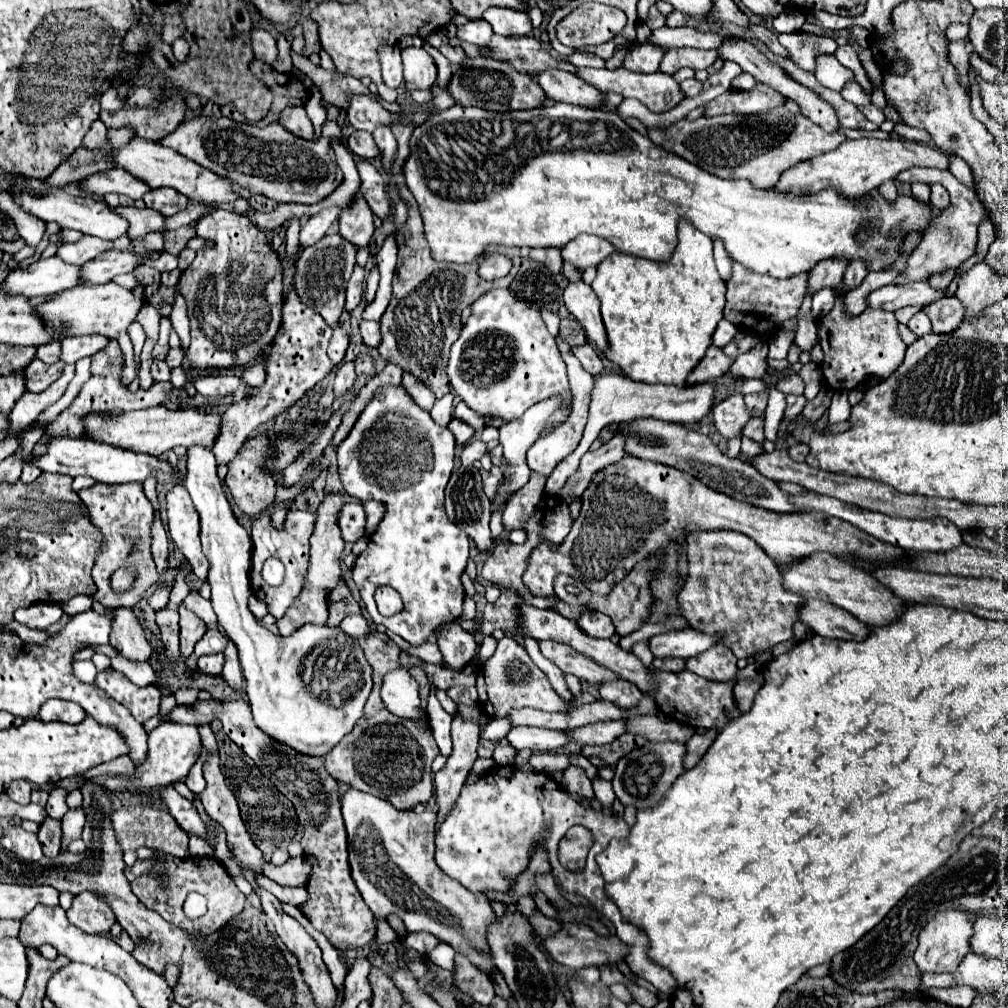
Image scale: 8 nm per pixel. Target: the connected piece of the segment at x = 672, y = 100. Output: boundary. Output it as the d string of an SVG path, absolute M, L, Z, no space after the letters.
M580 67L578 69L578 75L590 83L592 87L596 87L600 93L608 93L608 91L614 91L622 97L632 97L632 99L638 99L640 103L644 103L650 111L654 113L664 113L664 111L670 111L672 107L676 107L684 95L678 87L678 83L674 81L672 75L664 75L662 71L656 71L656 73L632 73L632 71L626 71L626 69L616 69L616 71L610 71L610 69L590 69L590 67Z

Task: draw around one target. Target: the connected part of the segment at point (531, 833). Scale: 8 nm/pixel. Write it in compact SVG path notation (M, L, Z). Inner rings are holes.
M512 765L500 767L480 777L476 783L466 783L460 793L460 801L454 811L442 823L436 835L436 863L438 867L452 879L460 881L472 893L500 891L508 893L516 887L518 877L528 869L530 855L540 847L548 853L548 863L552 867L552 877L556 887L566 893L582 895L590 901L590 905L600 911L606 919L610 919L616 927L616 935L630 945L628 965L630 969L650 981L656 989L664 993L676 991L676 979L668 969L662 969L658 963L648 959L648 941L632 923L624 923L620 919L620 911L616 911L616 903L604 895L604 877L600 875L600 867L596 863L596 855L608 847L608 843L616 839L628 839L630 827L622 817L606 817L600 811L584 809L572 795L562 789L552 777L536 771L520 771ZM572 825L584 825L594 835L594 845L588 855L588 871L570 873L558 863L558 841Z

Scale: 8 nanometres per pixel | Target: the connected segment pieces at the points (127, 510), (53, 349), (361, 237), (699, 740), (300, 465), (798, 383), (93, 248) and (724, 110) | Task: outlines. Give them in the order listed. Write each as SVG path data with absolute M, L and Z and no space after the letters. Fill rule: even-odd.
M94 483L92 487L78 491L80 499L90 511L92 523L100 527L106 539L106 549L100 553L100 557L94 563L92 577L98 585L98 591L94 599L98 599L104 607L132 607L138 599L144 597L144 593L150 587L158 585L158 571L150 553L150 521L152 521L152 505L144 495L142 483L124 483L124 485L106 485L106 483ZM126 565L136 565L138 567L138 577L132 589L126 593L116 595L110 589L110 577L114 569L126 567Z
M60 341L56 343L46 343L46 347L38 347L38 359L44 363L56 363L60 359Z
M362 195L356 197L356 203L352 203L348 209L340 213L340 231L346 241L350 241L356 249L364 249L370 243L370 237L374 233L372 223L372 211L368 203L362 199Z
M708 729L706 733L696 733L688 743L686 743L686 757L684 757L684 771L690 771L710 749L710 745L714 743L718 731L716 729Z
M350 393L350 395L346 397L346 401L342 403L342 407L330 417L330 421L328 421L324 433L320 435L320 439L316 441L316 445L312 445L304 457L296 459L292 465L286 467L286 471L284 471L284 479L282 479L282 485L288 485L288 487L290 487L290 485L294 485L294 483L300 481L304 469L306 469L306 467L308 467L308 465L310 465L310 463L312 463L312 461L324 451L324 447L330 443L330 439L332 439L332 435L334 435L334 429L340 425L342 417L344 417L346 411L352 407L352 403L356 401L356 397L358 397L358 393Z
M792 375L788 379L782 379L778 385L776 385L778 391L782 393L794 393L794 395L802 395L804 393L804 381L800 379L800 375Z
M86 235L84 239L80 239L76 243L62 243L56 257L64 259L66 263L72 263L72 265L84 265L86 261L94 259L96 255L100 255L102 251L108 251L108 249L115 248L121 251L130 251L130 242L131 240L127 235L113 241Z
M758 81L750 91L728 89L724 95L708 101L704 105L704 117L716 115L758 115L762 111L772 111L774 107L782 107L788 97L778 95L770 85Z

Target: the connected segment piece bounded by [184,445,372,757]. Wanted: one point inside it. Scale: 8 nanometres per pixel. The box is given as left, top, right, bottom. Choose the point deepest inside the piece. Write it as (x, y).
(278, 670)

